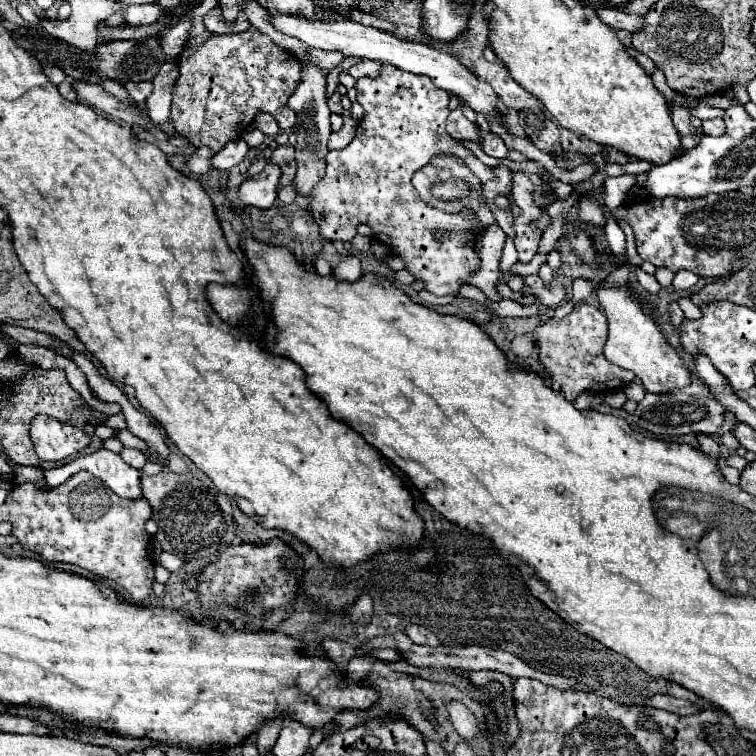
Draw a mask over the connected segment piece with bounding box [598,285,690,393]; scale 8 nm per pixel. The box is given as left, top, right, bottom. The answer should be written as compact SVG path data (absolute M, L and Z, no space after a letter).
M628 285L598 287L598 301L608 319L608 341L604 345L604 357L608 361L634 371L650 393L666 393L690 383L690 373L684 367L678 351L668 345L656 321L640 307L640 299L632 299L632 295L628 295Z

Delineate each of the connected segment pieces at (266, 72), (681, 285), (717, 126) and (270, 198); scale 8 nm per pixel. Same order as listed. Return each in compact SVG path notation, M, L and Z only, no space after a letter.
M248 27L242 33L212 35L202 45L198 45L196 51L182 51L178 59L180 75L172 91L170 123L182 137L190 139L192 145L206 145L214 151L220 151L228 141L238 139L242 135L242 129L246 129L258 113L270 113L278 121L278 127L286 131L296 123L296 113L288 107L288 95L292 95L300 83L300 71L301 64L292 53L268 41L268 35L260 33L254 27Z
M678 271L672 285L674 285L674 289L688 291L688 289L694 289L696 283L698 283L698 277L692 271Z
M708 119L708 121L702 123L702 131L704 131L704 135L720 137L720 135L724 135L726 127L724 127L724 121L722 119Z
M268 163L262 173L268 177L248 177L240 187L240 199L246 205L254 205L258 209L268 209L278 197L278 183L280 183L280 167Z

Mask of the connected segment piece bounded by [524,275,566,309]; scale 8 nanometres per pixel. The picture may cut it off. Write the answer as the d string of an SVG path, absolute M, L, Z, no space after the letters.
M538 275L524 277L524 283L532 289L532 295L536 295L536 299L540 301L540 305L544 305L544 307L556 309L566 299L566 289L562 285L546 287Z

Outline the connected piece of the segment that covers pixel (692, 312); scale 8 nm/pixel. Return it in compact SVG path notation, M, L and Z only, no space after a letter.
M682 297L678 299L680 309L686 313L686 319L698 319L700 317L700 309L690 301L690 297Z

